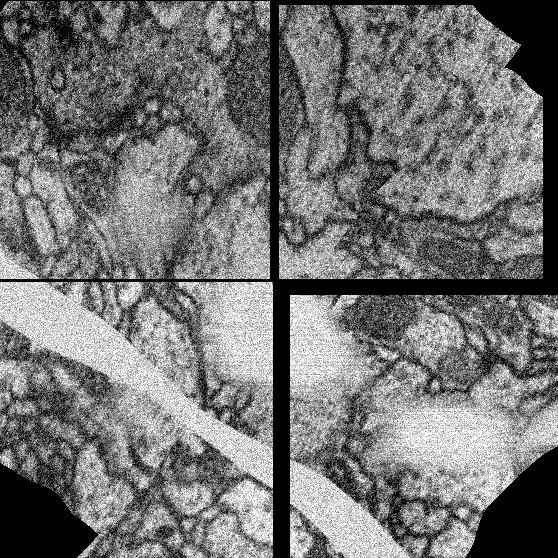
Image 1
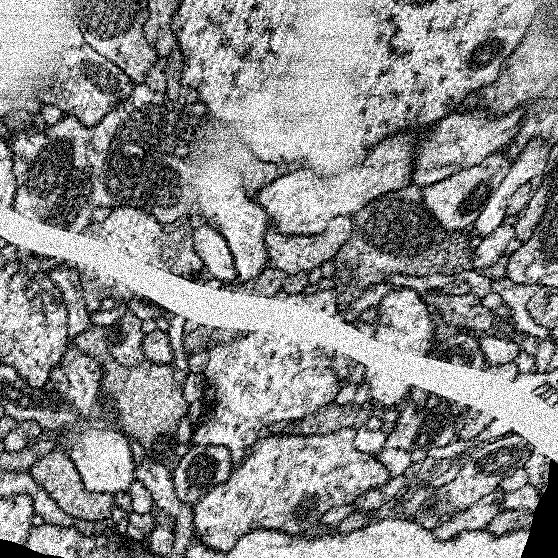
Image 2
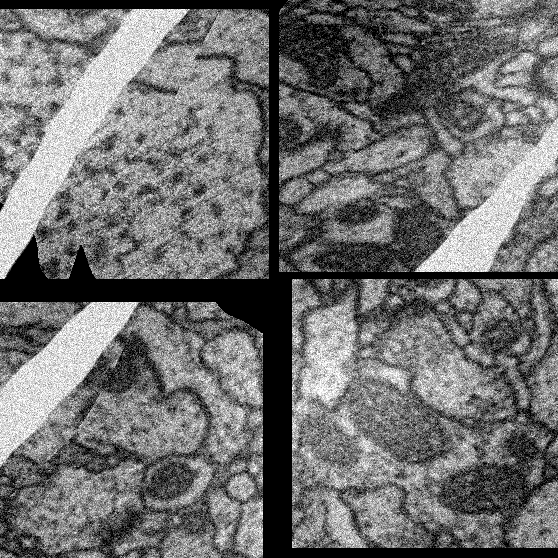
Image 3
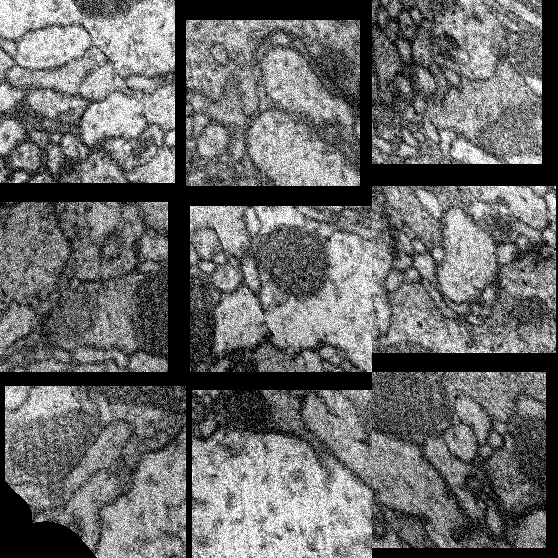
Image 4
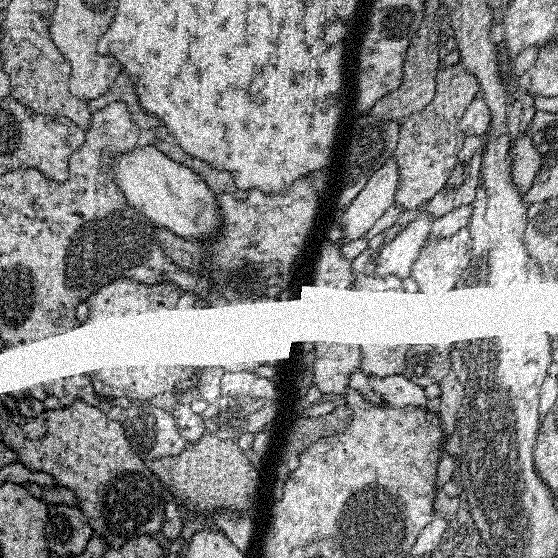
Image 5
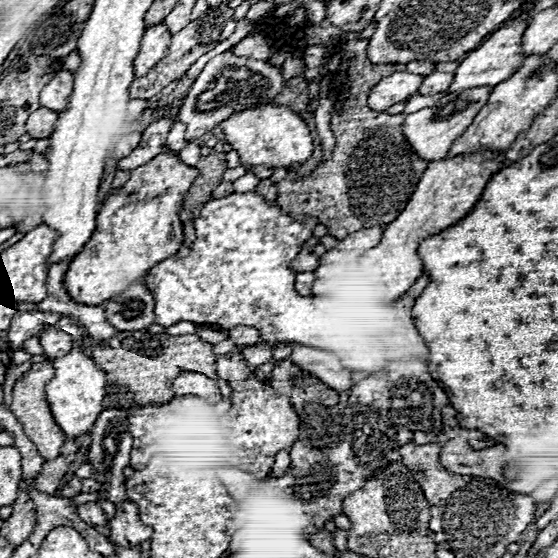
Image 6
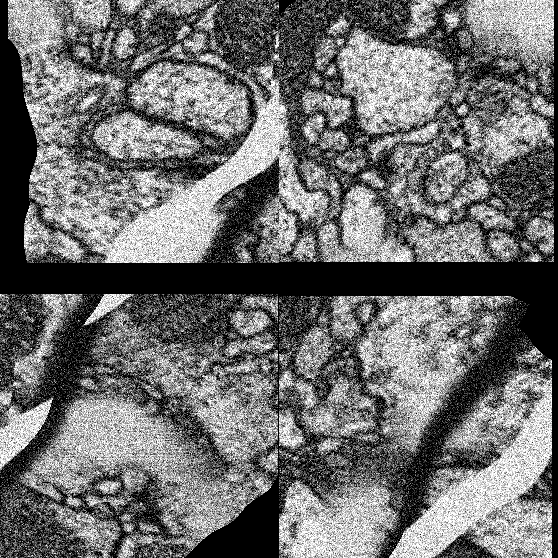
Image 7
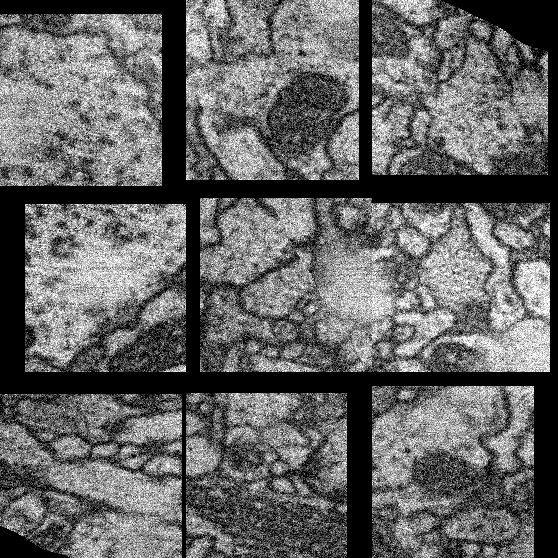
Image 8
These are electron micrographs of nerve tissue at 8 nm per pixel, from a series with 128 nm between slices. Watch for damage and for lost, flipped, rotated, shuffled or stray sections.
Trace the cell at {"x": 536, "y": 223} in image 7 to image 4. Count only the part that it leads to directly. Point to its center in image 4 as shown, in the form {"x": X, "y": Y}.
{"x": 225, "y": 278}

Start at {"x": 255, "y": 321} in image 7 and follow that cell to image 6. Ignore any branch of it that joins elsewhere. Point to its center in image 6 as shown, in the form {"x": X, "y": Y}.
{"x": 435, "y": 83}

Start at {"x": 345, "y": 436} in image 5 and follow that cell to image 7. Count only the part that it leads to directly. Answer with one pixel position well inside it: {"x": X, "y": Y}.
{"x": 200, "y": 99}

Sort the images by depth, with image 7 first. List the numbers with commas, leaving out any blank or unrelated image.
7, 4, 1, 6, 2, 3, 8, 5

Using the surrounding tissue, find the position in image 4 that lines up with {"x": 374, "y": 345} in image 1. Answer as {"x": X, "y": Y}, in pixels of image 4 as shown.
{"x": 151, "y": 261}

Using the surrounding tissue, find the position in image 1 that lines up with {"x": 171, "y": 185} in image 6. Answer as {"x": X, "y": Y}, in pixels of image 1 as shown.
{"x": 138, "y": 304}

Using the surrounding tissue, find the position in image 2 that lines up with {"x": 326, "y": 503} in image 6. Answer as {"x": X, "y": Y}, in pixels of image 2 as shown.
{"x": 81, "y": 140}

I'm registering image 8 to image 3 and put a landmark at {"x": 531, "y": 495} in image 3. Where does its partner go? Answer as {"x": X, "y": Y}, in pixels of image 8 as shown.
{"x": 387, "y": 17}

